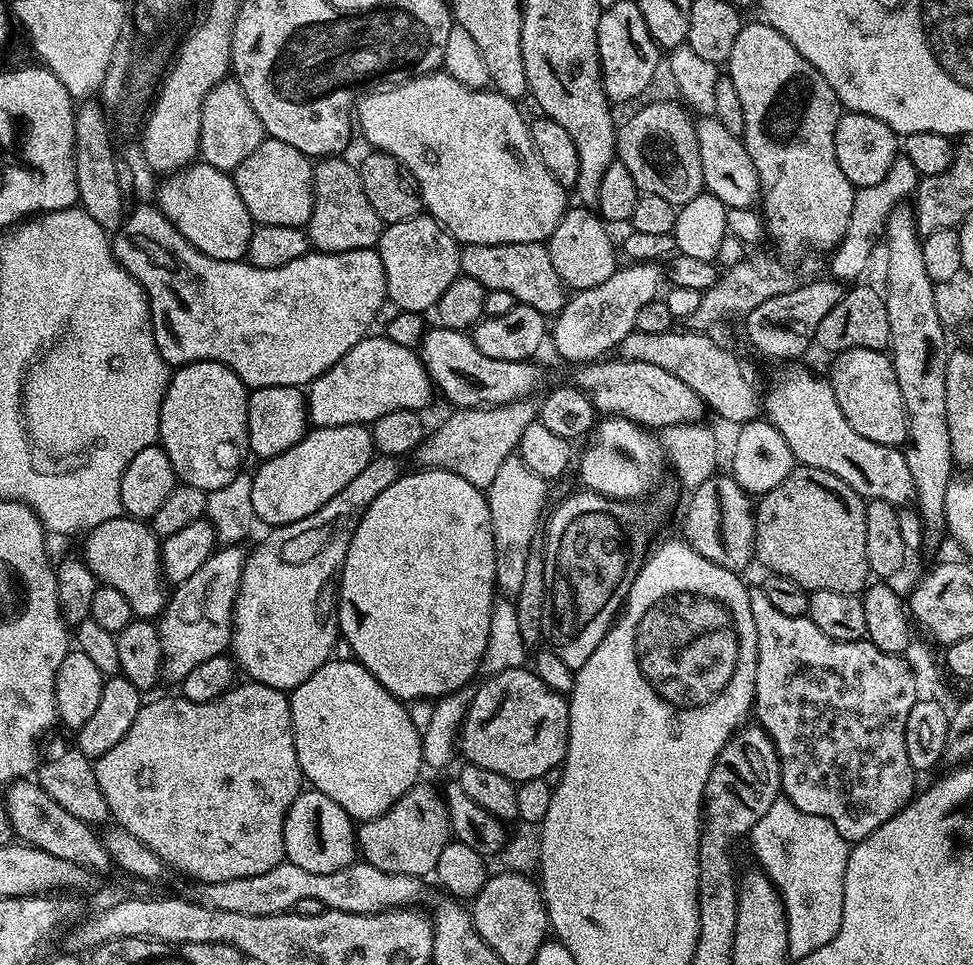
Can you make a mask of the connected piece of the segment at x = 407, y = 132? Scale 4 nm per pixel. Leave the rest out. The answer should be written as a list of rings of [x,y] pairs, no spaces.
[[[445,70],[428,72],[424,76],[415,76],[412,80],[405,80],[403,84],[394,84],[383,90],[372,90],[361,95],[355,109],[354,120],[358,125],[358,132],[372,143],[371,147],[378,152],[390,154],[406,169],[407,175],[414,181],[415,187],[420,193],[420,203],[426,209],[427,215],[433,216],[451,236],[461,245],[466,244],[544,244],[554,234],[558,222],[563,218],[570,201],[567,200],[566,190],[542,166],[542,158],[538,158],[536,147],[532,141],[529,121],[524,121],[520,113],[521,105],[508,96],[502,95],[487,87],[472,89],[470,86],[462,85]]]

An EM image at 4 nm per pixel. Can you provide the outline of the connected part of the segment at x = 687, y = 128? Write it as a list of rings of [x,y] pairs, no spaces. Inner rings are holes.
[[[656,100],[640,108],[616,129],[616,155],[630,170],[641,193],[658,194],[674,205],[685,204],[705,191],[702,158],[698,155],[698,134],[693,117],[683,103]]]

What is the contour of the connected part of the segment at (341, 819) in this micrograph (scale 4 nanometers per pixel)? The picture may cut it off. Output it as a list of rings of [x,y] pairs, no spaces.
[[[302,790],[284,819],[284,855],[287,863],[302,866],[310,874],[334,874],[357,859],[356,829],[351,816],[334,798],[315,790]]]

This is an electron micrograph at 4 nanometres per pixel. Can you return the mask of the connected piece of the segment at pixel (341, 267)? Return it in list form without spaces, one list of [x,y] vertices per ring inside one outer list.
[[[155,203],[140,204],[136,208],[136,233],[132,236],[132,256],[119,257],[122,265],[135,280],[144,288],[148,296],[148,306],[152,309],[152,328],[158,350],[162,358],[170,366],[192,364],[196,360],[216,360],[225,364],[232,372],[240,376],[241,382],[249,389],[265,388],[266,386],[290,386],[300,388],[311,385],[330,366],[334,366],[344,355],[354,347],[359,340],[364,339],[373,331],[372,324],[377,323],[379,310],[384,300],[388,299],[386,274],[382,266],[382,258],[376,248],[355,248],[349,252],[317,252],[309,250],[302,258],[294,258],[294,262],[286,262],[286,266],[277,268],[259,268],[244,260],[219,260],[202,254],[162,214]]]

